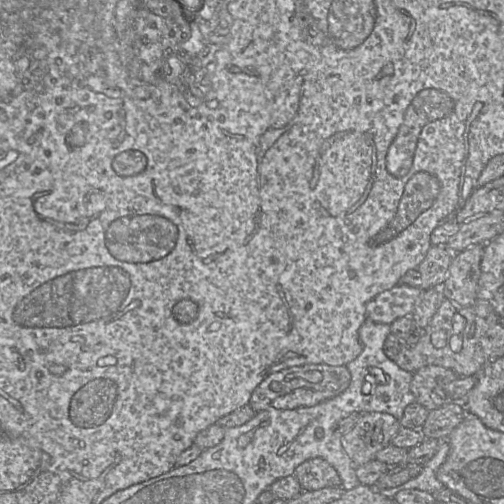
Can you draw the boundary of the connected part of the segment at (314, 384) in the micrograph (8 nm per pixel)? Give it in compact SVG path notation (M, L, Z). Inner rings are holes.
M305 364L274 372L267 376L252 392L248 405L256 412L266 408L281 410L312 407L346 390L351 375L345 365Z

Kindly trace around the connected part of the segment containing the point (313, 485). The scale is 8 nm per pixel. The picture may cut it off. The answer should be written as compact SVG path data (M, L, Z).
M319 457L302 462L295 468L293 476L299 482L302 491L341 486L341 479L335 468Z

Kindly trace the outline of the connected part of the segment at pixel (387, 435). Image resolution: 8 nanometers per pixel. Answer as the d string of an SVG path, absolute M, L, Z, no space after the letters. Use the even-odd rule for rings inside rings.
M364 413L340 442L354 468L375 459L380 450L391 444L400 429L399 421L388 413Z

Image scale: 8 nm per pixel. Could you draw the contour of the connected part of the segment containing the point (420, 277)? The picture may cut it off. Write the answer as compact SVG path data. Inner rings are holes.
M446 244L431 245L425 258L415 268L407 271L398 284L425 289L440 289L454 258Z

